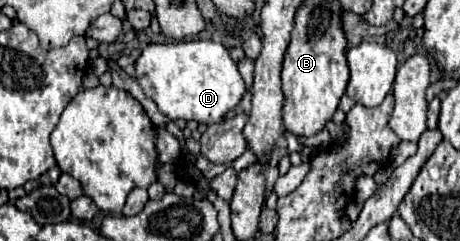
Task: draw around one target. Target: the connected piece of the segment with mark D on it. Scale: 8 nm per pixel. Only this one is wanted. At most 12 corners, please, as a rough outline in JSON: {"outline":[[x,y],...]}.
{"outline":[[214,40],[150,44],[136,80],[170,120],[218,124],[248,86]]}

